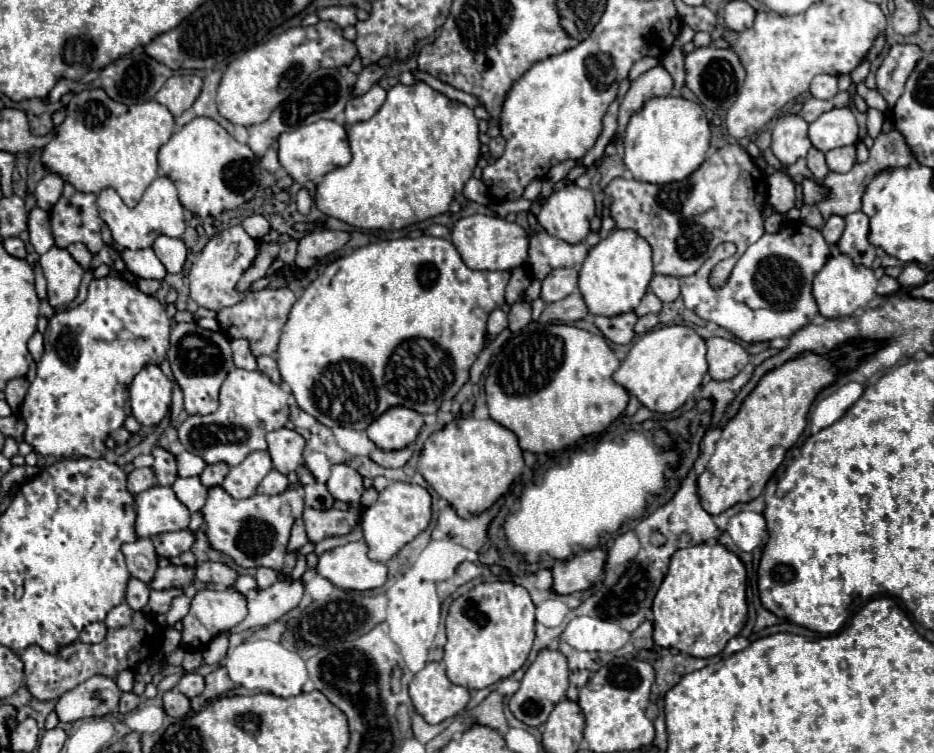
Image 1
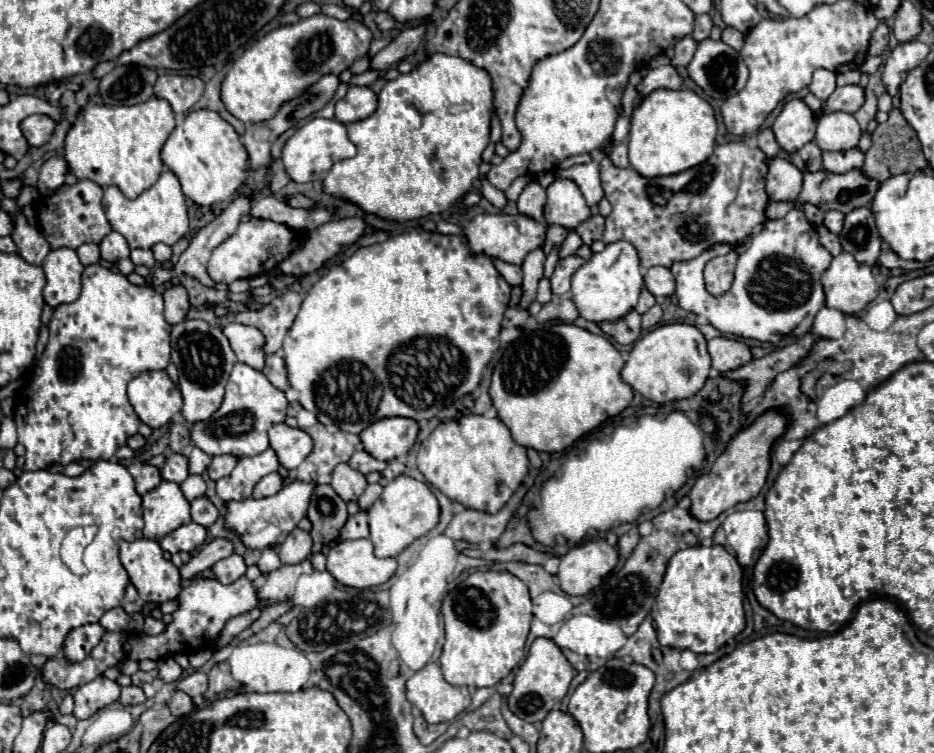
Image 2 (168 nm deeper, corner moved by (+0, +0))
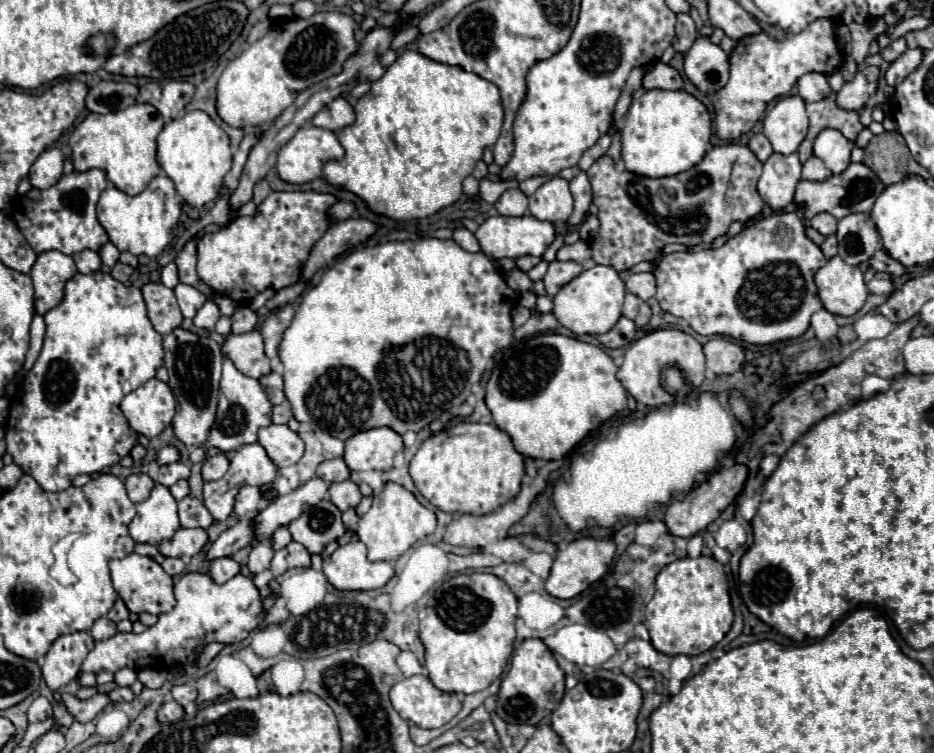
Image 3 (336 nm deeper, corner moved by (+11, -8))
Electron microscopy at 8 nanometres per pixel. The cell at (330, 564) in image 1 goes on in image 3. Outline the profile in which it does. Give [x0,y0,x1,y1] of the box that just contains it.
[322,540,394,590]

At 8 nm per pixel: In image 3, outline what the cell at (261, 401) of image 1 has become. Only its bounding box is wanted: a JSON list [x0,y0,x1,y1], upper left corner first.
[208,358,272,452]

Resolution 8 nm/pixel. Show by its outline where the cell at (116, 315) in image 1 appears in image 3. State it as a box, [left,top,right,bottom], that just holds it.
[6,272,164,492]

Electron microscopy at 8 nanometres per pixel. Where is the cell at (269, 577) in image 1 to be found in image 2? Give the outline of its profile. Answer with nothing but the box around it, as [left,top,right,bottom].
[257,548,281,574]

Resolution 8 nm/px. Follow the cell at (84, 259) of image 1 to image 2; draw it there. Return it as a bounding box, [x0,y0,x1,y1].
[77,244,99,266]

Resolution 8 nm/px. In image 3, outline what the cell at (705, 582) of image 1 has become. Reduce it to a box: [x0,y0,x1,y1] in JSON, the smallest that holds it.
[646,556,732,656]

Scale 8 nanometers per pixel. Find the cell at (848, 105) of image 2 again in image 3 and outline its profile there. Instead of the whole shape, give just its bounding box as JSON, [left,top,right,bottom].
[838,66,880,110]

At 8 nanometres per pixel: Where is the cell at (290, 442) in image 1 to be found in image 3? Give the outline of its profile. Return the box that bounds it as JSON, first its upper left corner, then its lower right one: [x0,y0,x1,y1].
[258,424,304,468]

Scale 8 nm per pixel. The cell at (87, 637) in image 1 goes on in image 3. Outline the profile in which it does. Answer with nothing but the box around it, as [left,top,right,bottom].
[42,632,94,692]

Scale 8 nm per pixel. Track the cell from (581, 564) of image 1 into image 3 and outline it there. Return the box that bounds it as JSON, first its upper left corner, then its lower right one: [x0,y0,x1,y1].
[546,538,616,598]

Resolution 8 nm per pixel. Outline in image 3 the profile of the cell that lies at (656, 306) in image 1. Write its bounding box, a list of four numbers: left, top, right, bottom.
[622,294,642,320]

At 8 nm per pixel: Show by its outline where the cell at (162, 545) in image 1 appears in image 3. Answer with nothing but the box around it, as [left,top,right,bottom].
[160,528,208,556]

